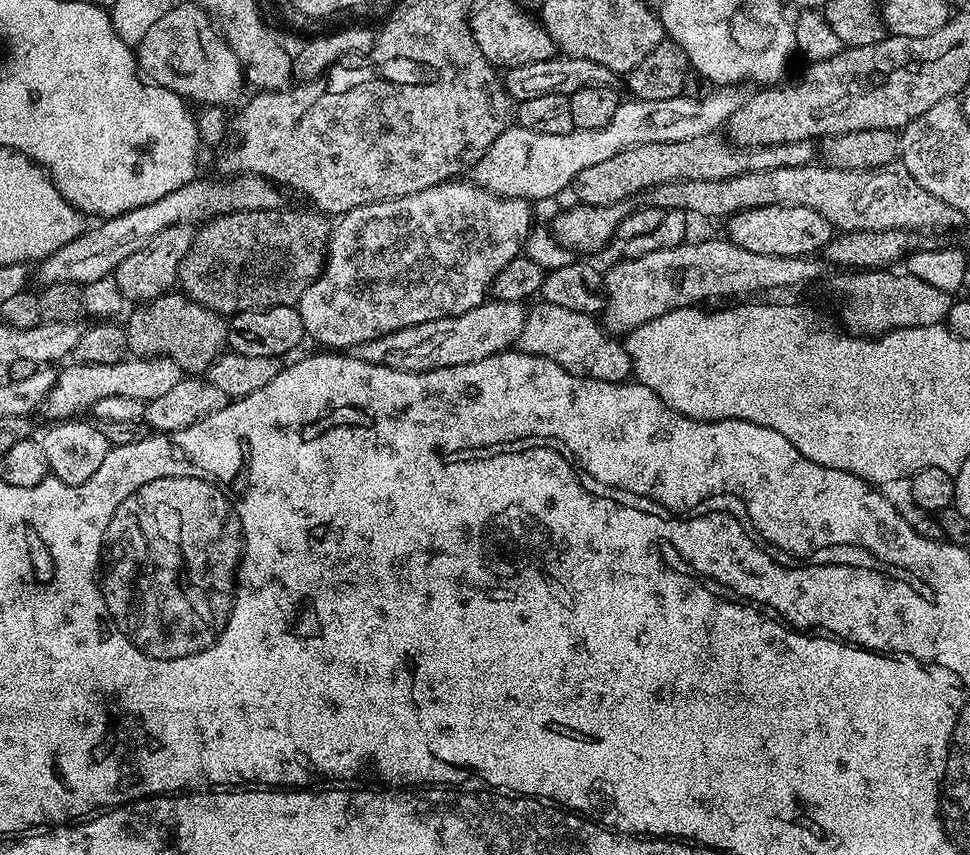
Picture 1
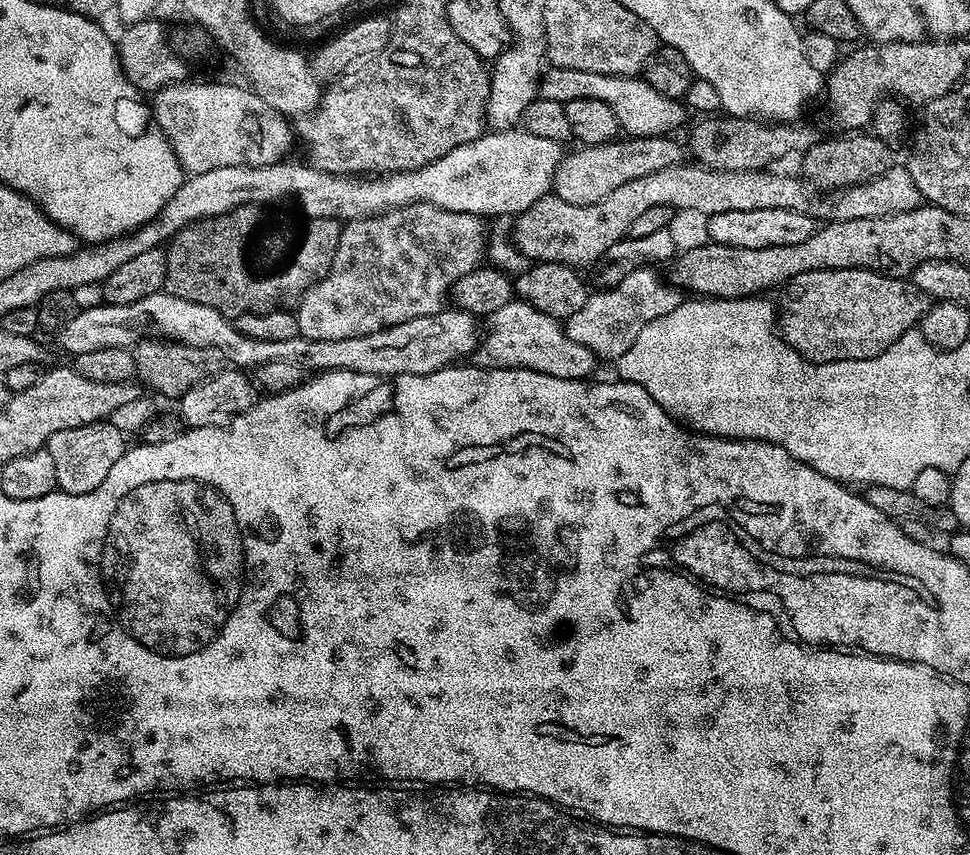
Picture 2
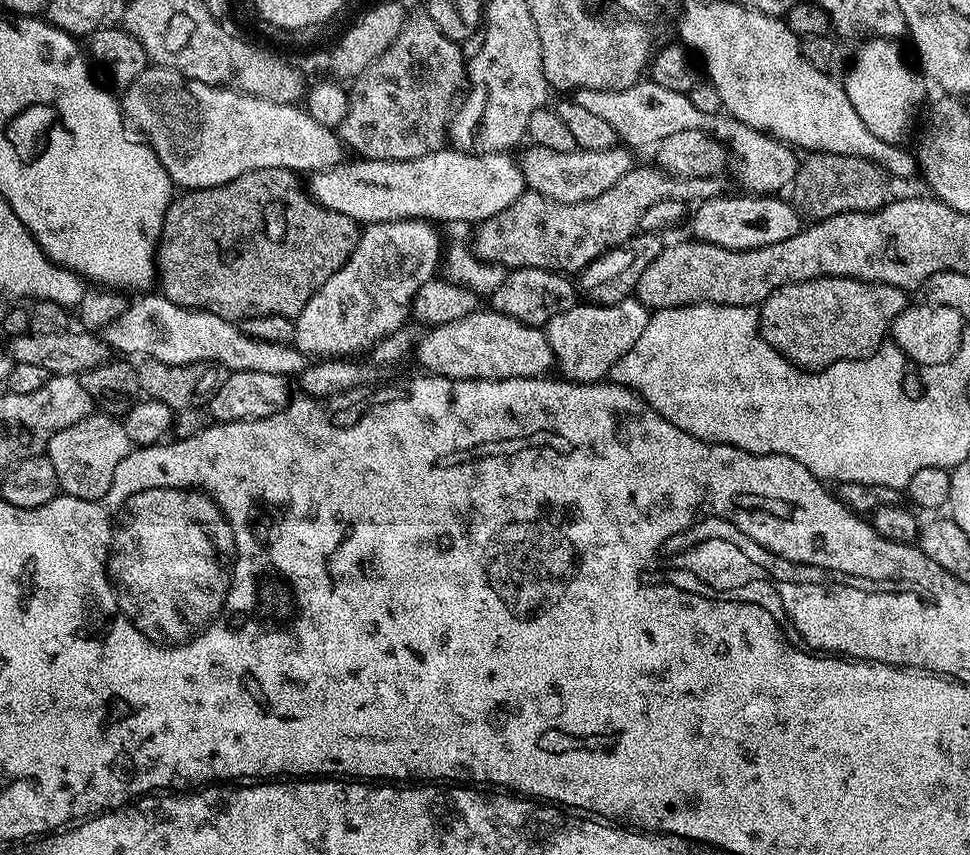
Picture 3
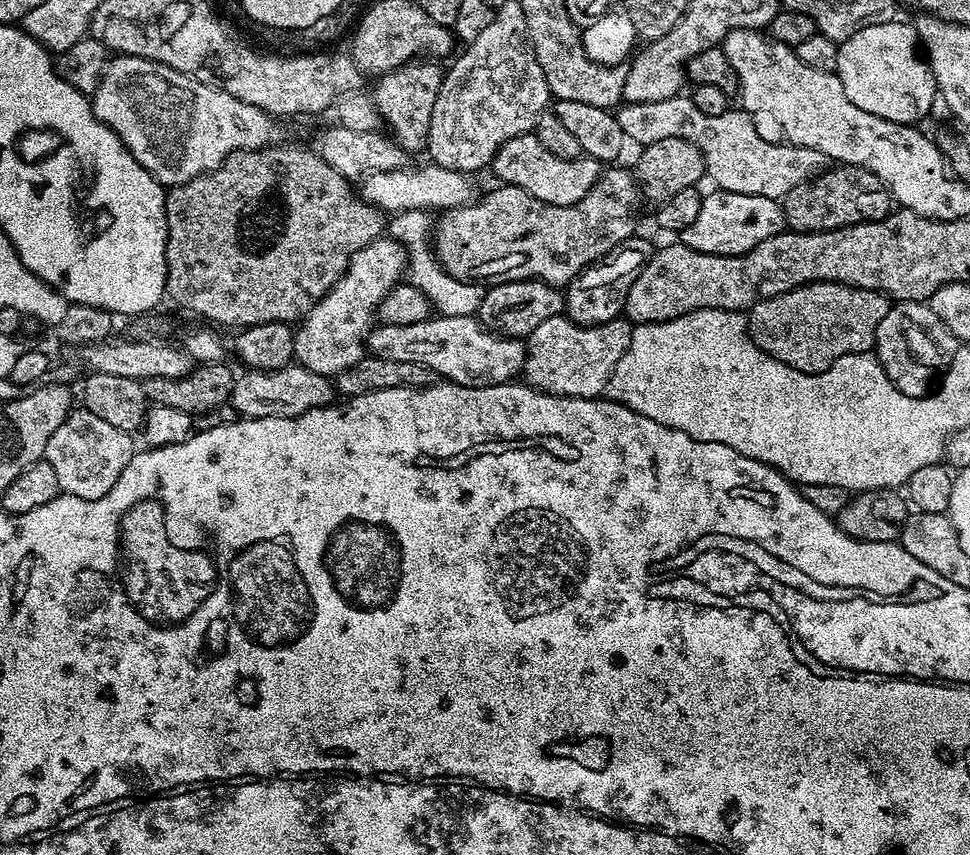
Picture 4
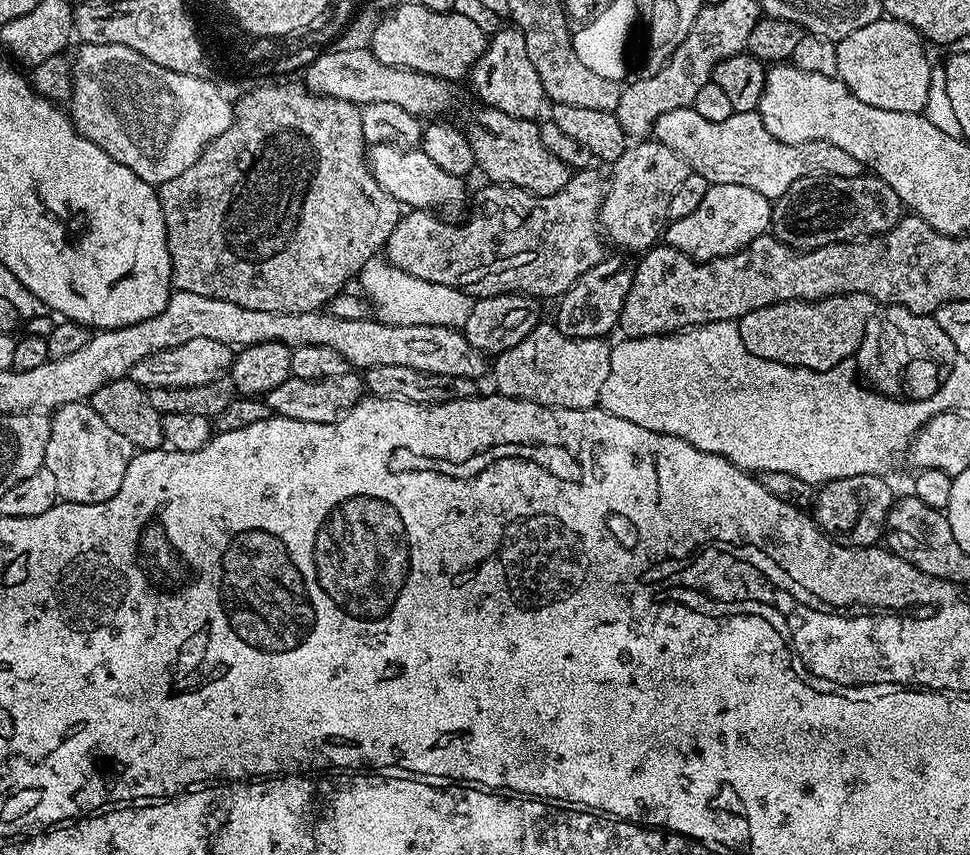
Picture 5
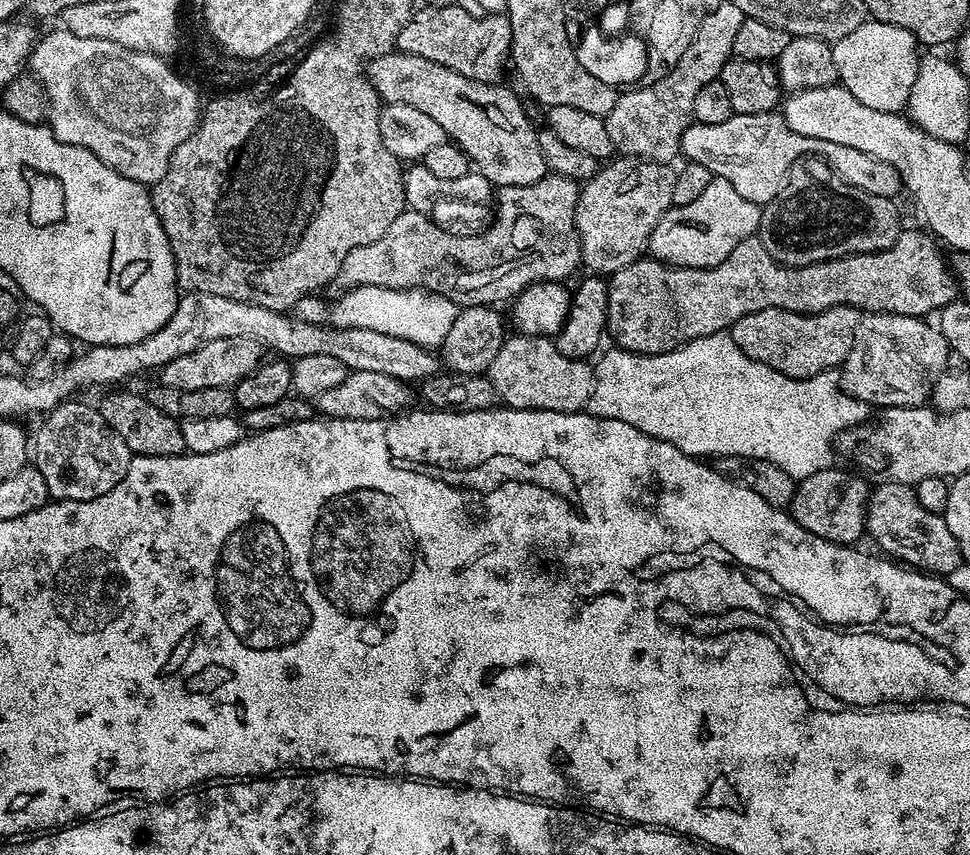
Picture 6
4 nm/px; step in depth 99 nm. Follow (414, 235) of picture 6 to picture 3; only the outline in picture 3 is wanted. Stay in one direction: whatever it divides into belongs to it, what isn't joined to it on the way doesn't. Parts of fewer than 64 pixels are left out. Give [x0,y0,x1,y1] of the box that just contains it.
[474,166,725,274]

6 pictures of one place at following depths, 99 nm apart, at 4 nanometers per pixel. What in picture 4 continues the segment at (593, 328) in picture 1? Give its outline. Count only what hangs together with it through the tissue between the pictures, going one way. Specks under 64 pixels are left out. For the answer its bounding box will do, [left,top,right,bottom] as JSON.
[366,314,526,388]

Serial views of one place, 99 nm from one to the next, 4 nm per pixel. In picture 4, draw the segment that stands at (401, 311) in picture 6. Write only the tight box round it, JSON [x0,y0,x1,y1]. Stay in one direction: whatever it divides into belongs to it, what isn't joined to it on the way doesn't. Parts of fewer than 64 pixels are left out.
[388,212,485,317]

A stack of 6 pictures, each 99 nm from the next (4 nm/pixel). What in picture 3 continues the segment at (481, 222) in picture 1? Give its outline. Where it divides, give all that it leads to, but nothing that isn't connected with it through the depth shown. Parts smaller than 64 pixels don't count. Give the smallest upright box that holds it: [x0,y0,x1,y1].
[294,220,442,358]

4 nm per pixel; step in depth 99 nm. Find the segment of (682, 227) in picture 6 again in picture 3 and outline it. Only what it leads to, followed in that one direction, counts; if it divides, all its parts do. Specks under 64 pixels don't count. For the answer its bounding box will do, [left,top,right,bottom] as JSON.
[690,194,802,250]

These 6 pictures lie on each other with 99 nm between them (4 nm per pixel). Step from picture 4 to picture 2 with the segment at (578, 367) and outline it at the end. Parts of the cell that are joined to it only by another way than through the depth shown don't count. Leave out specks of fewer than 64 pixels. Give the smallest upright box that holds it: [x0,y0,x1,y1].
[563,267,682,362]

